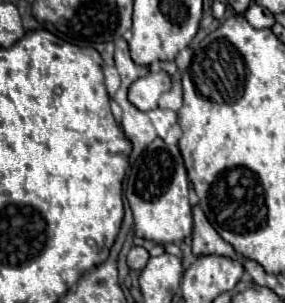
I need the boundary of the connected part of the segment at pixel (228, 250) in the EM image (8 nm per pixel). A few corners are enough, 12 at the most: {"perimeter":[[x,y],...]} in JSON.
{"perimeter":[[193,205],[193,255],[237,257]]}

